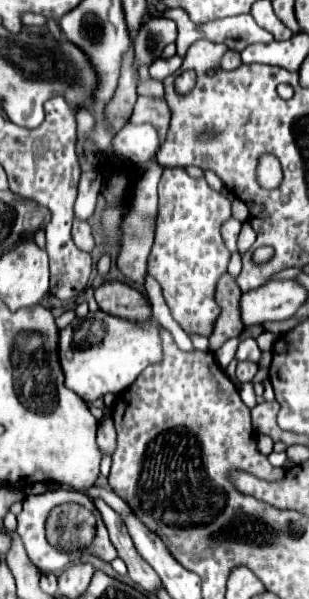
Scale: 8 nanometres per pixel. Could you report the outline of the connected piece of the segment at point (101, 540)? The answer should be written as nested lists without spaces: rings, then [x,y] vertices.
[[[101,518],[97,520],[97,534],[95,534],[95,538],[93,538],[93,542],[91,542],[91,546],[87,550],[95,550],[95,556],[101,558],[101,560],[107,560],[107,562],[111,562],[111,560],[117,558],[117,550],[111,544],[107,528],[105,528],[105,524],[103,524]]]

